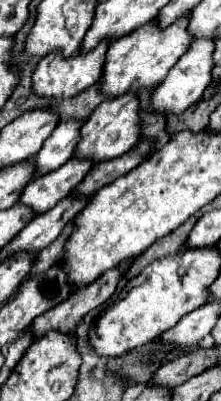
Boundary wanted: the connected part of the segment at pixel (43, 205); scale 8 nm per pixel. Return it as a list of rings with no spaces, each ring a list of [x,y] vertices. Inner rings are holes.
[[[68,160],[64,166],[60,166],[60,170],[52,170],[52,174],[46,174],[44,178],[36,178],[36,182],[30,182],[24,188],[18,202],[22,206],[28,206],[34,216],[44,214],[52,210],[58,204],[58,200],[72,194],[74,186],[84,180],[84,174],[88,174],[90,168],[92,166],[88,166],[88,162]]]

